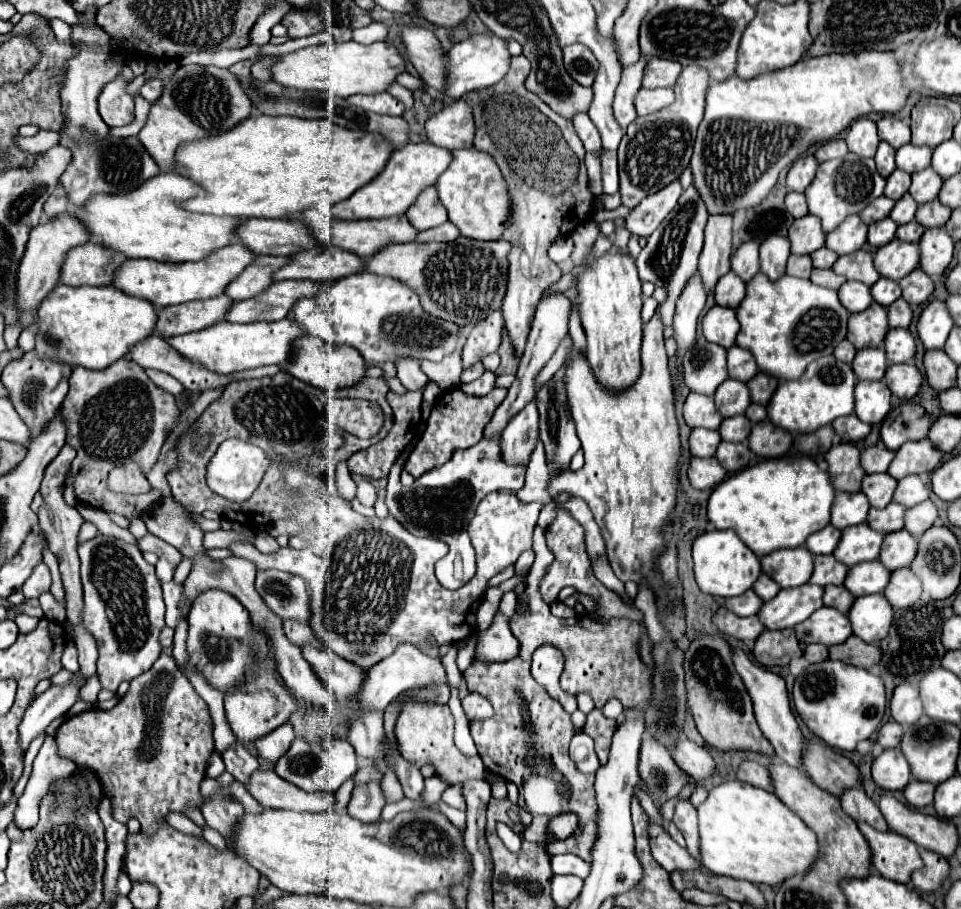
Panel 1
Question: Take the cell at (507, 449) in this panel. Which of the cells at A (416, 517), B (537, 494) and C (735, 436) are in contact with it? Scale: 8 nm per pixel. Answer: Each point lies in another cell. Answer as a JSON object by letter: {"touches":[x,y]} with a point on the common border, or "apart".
{"A":{"touches":[504,460]},"B":{"touches":[531,454]},"C":"apart"}

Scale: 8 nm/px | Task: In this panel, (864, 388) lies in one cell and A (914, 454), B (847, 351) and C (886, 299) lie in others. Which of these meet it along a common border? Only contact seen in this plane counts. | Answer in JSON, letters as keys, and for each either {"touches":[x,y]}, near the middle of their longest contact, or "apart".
{"A":"apart","B":"apart","C":"apart"}

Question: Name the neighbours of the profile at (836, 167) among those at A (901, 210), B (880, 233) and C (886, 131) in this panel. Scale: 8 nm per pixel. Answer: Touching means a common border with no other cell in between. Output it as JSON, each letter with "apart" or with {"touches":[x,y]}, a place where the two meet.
{"A":"apart","B":"apart","C":"apart"}

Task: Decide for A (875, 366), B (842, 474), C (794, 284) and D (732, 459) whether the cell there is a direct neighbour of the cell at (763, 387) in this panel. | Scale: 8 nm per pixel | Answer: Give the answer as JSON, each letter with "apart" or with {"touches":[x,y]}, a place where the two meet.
{"A":"apart","B":"apart","C":{"touches":[770,375]},"D":"apart"}

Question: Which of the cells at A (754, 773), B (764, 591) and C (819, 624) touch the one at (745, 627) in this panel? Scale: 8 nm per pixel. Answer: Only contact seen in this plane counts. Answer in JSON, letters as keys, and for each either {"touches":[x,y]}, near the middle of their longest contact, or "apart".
{"A":"apart","B":"apart","C":"apart"}

